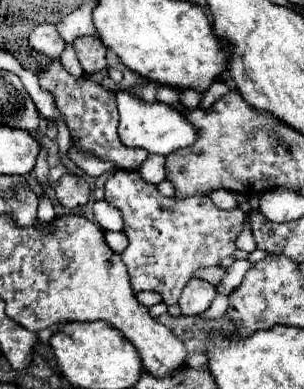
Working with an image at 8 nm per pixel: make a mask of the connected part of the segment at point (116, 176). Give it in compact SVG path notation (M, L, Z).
M116 170L106 180L104 190L104 200L124 214L124 234L130 244L122 254L122 262L128 268L134 292L156 290L162 294L164 304L172 306L178 302L182 288L188 284L196 268L216 266L236 250L234 240L246 218L240 208L220 210L210 196L198 194L188 198L166 198L154 184L144 182L138 172L128 170Z

